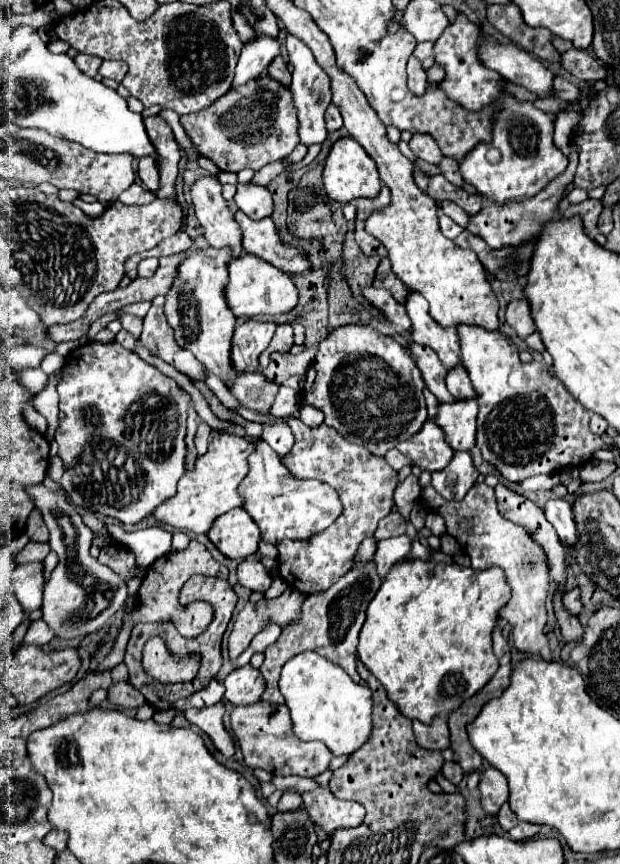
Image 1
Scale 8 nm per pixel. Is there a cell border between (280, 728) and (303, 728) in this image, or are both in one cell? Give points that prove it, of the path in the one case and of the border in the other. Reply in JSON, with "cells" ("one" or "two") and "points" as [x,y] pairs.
{"cells":"two","points":[[285,704],[289,708],[293,733],[298,738],[301,738],[305,741],[323,742],[323,745],[326,745],[334,753],[334,757]]}

